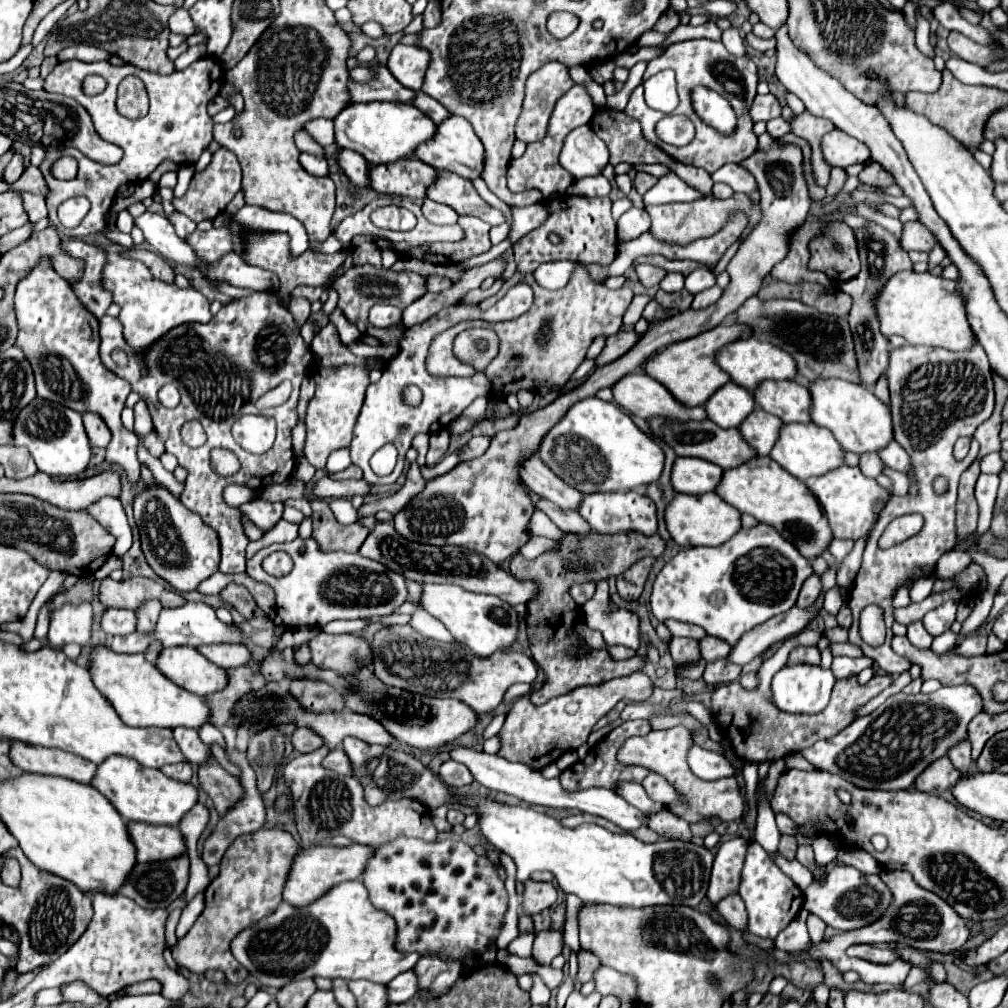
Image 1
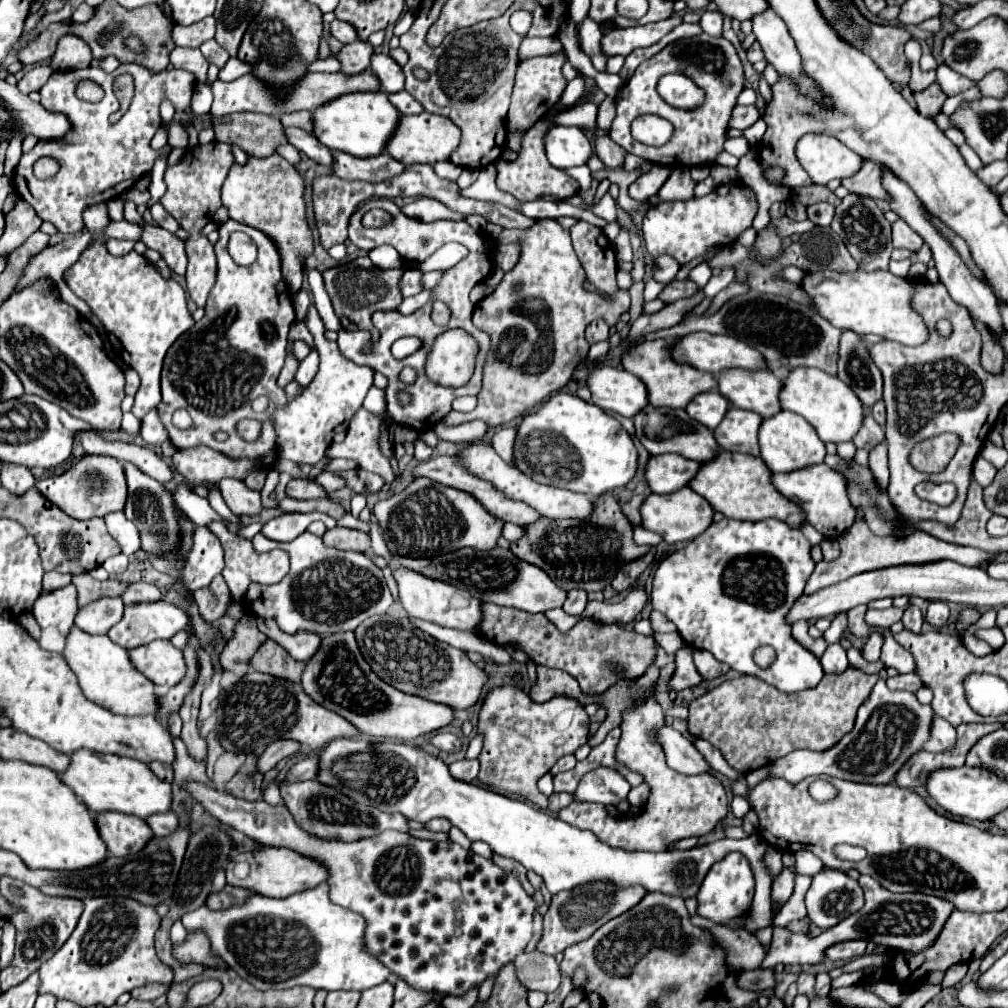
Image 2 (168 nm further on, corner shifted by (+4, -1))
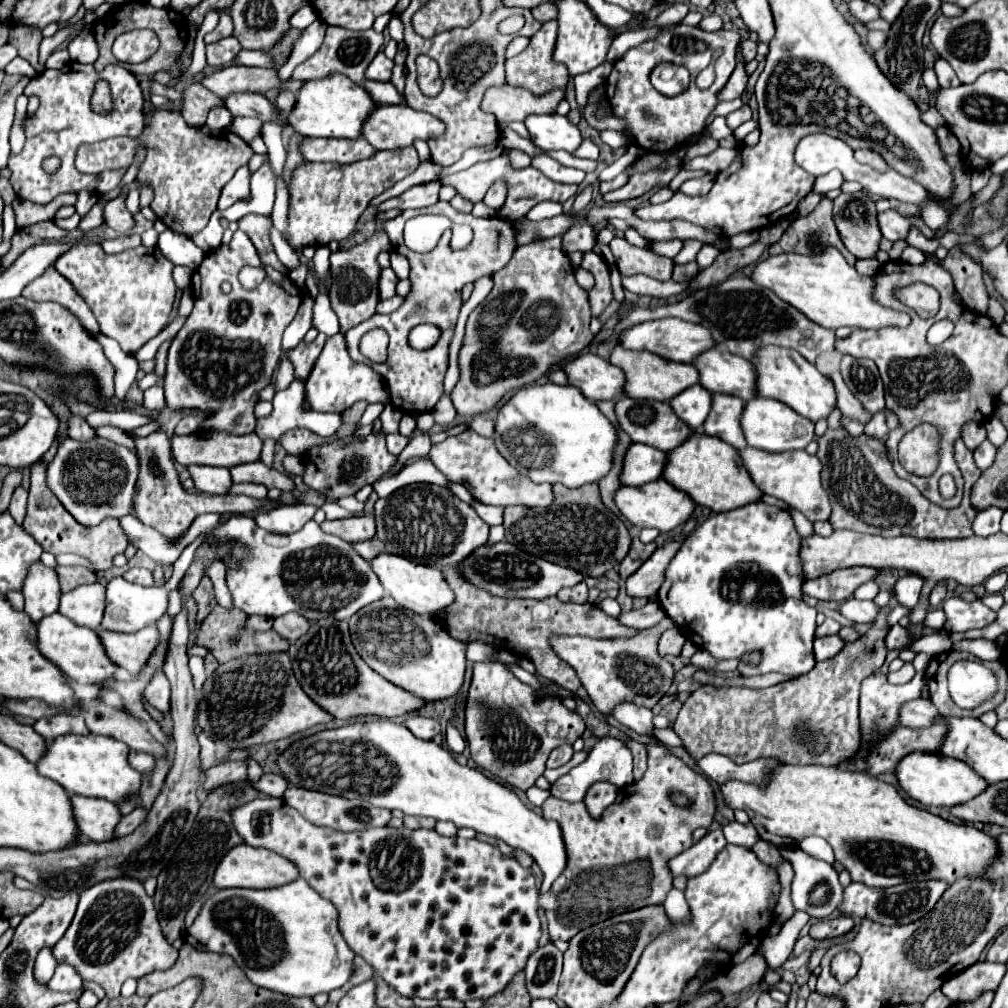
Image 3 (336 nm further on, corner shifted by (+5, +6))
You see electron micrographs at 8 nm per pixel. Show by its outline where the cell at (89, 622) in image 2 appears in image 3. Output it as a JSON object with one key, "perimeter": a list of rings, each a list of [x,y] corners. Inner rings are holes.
{"perimeter":[[[95,582],[65,592],[61,596],[59,612],[79,626],[97,630],[105,612],[105,586]]]}

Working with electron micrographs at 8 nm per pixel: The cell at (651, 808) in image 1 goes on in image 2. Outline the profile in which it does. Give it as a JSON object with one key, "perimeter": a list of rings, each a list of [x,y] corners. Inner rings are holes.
{"perimeter":[[[598,767],[580,779],[572,795],[574,795],[574,801],[578,803],[590,801],[590,803],[602,803],[602,805],[618,805],[622,799],[626,799],[630,789],[632,787],[618,771],[610,767]]]}

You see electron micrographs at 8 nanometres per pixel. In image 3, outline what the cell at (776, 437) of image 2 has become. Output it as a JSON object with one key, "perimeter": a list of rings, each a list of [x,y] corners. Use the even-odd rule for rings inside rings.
{"perimeter":[[[753,398],[745,402],[745,412],[741,416],[741,428],[745,432],[747,444],[765,452],[789,452],[789,450],[805,450],[807,444],[815,438],[813,422],[797,416],[793,408],[769,398]]]}

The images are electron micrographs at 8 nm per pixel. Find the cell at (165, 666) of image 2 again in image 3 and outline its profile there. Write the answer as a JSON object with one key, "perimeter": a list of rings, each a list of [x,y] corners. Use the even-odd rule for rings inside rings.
{"perimeter":[[[147,626],[135,634],[121,632],[99,632],[99,638],[109,654],[109,658],[117,664],[115,673],[117,680],[135,680],[147,666],[149,656],[159,646],[159,630],[157,626]]]}

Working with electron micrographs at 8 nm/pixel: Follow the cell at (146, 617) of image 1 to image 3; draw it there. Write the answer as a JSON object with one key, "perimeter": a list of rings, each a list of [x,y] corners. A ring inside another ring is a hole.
{"perimeter":[[[129,568],[125,574],[123,574],[125,580],[133,582],[133,584],[141,584],[141,586],[153,586],[155,580],[153,580],[153,574],[145,568]]]}

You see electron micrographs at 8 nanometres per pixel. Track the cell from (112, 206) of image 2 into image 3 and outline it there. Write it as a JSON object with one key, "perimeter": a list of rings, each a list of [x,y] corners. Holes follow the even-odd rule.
{"perimeter":[[[99,198],[97,204],[91,208],[91,212],[81,220],[79,228],[83,232],[89,232],[89,230],[93,230],[93,228],[97,228],[97,226],[103,224],[103,208],[105,208],[105,204],[107,204],[107,200],[105,198]]]}

